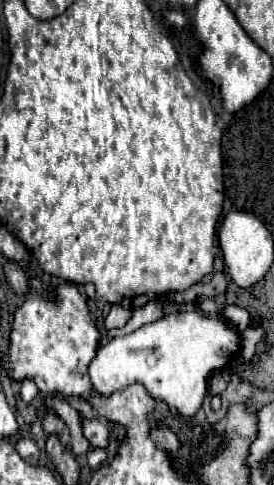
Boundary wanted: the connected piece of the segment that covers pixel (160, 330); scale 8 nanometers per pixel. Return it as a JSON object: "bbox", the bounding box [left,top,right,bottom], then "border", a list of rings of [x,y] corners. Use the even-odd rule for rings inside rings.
{"bbox":[88,308,240,418],"border":[[[194,308],[170,312],[152,324],[144,324],[132,334],[126,334],[122,338],[112,338],[110,342],[102,344],[88,366],[90,386],[98,396],[110,396],[130,384],[142,384],[154,400],[162,400],[170,410],[178,412],[180,416],[186,416],[186,418],[196,416],[206,396],[208,372],[224,368],[224,362],[230,360],[234,354],[238,354],[238,348],[240,348],[238,332],[232,330],[222,320],[202,316]]]}

